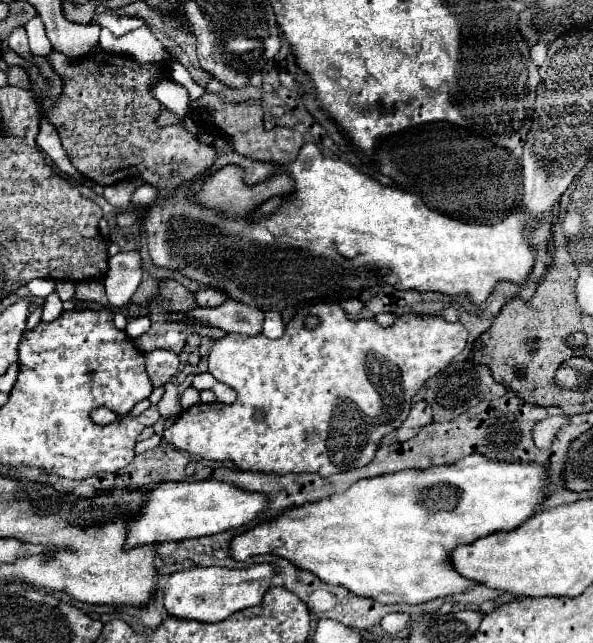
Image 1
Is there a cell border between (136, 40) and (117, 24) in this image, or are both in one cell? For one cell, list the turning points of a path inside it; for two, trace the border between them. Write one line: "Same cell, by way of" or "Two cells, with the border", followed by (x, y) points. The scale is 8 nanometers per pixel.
Two cells, with the border (102, 28), (110, 29), (115, 37), (120, 38), (139, 27), (146, 26)

